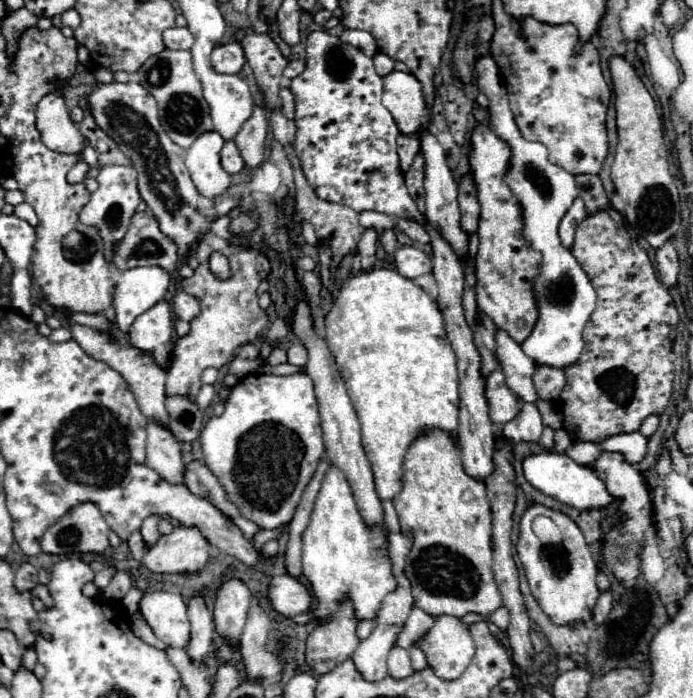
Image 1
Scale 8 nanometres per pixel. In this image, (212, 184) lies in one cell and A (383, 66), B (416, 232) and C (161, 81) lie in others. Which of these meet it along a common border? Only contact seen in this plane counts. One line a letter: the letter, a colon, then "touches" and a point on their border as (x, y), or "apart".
A: apart
B: apart
C: touches (198, 137)

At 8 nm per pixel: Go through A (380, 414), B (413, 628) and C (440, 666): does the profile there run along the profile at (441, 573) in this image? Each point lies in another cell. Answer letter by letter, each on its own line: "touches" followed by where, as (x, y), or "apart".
A: touches (408, 449)
B: touches (424, 611)
C: touches (448, 614)

